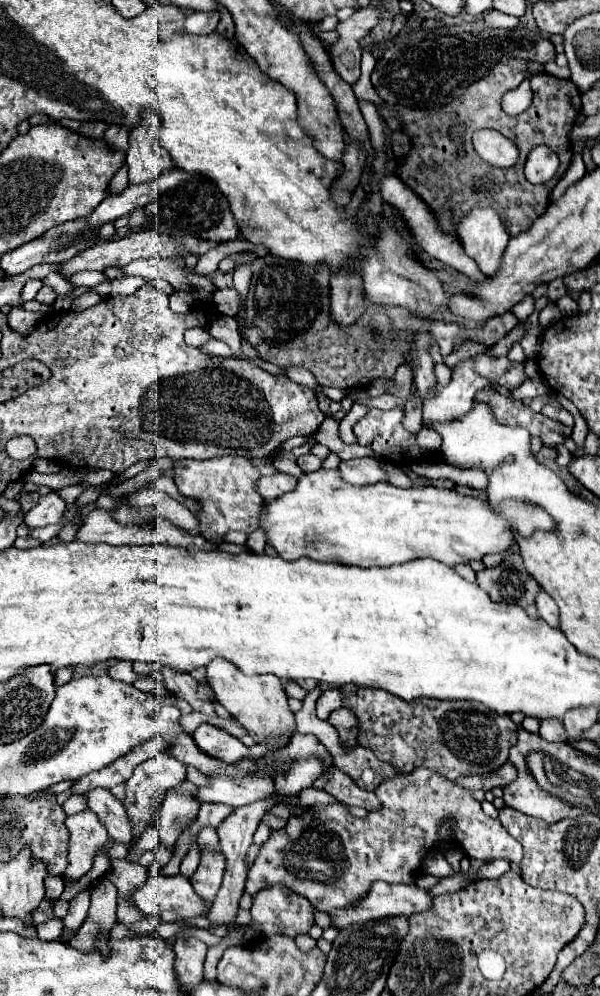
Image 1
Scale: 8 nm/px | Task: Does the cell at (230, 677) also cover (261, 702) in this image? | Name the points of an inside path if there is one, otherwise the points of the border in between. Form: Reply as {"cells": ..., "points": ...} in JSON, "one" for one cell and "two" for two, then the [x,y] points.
{"cells":"one","points":[[240,694]]}

